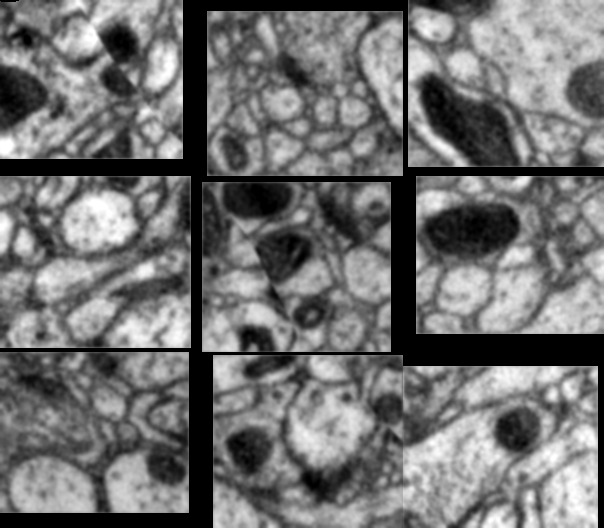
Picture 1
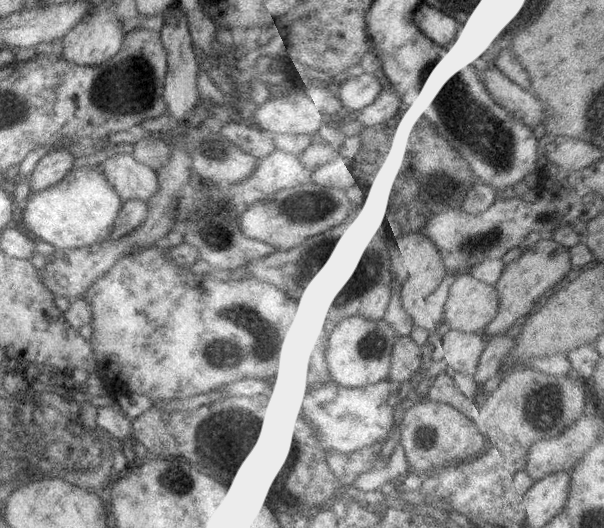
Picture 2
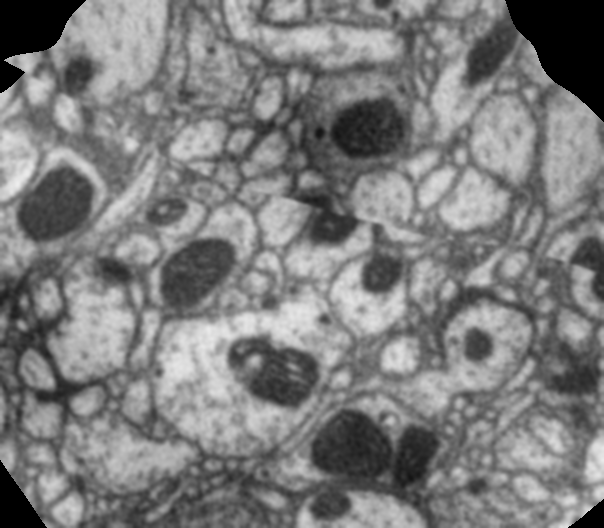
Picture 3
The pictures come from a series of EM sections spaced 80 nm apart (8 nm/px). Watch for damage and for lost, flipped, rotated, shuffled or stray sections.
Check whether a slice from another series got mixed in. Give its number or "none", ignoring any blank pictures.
none

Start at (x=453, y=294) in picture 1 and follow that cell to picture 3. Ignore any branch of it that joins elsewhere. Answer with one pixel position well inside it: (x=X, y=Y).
(x=479, y=203)

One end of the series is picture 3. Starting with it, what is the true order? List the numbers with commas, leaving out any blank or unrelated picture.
3, 2, 1

